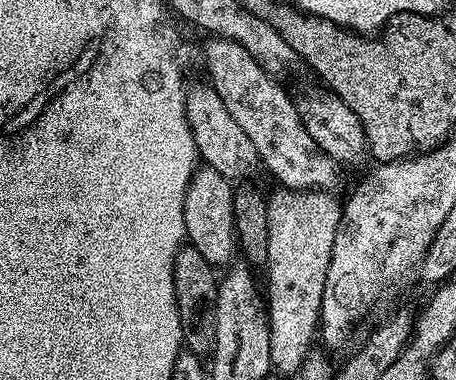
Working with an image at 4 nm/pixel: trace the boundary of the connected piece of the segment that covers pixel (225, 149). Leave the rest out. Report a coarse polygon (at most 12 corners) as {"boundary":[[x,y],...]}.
{"boundary":[[209,85],[187,90],[199,160],[231,181],[260,171],[256,145]]}

